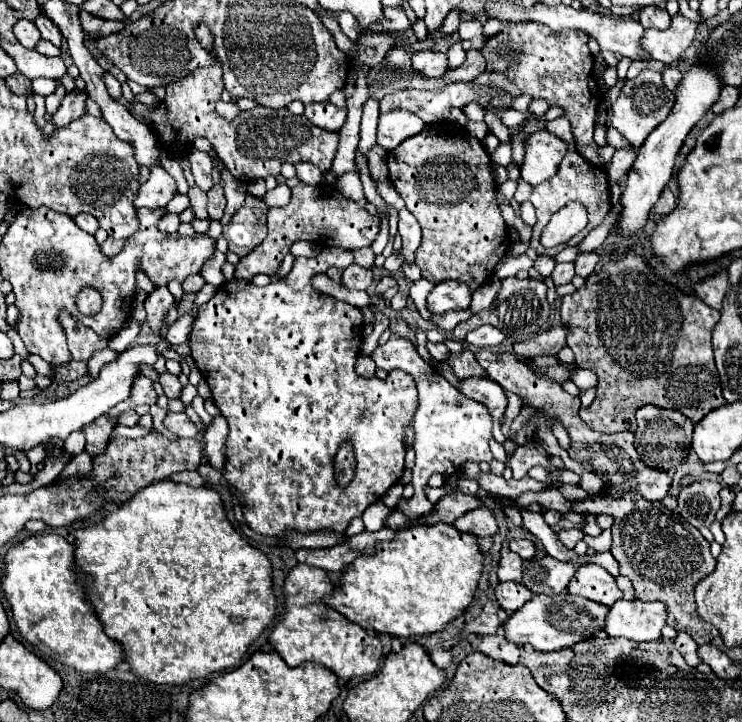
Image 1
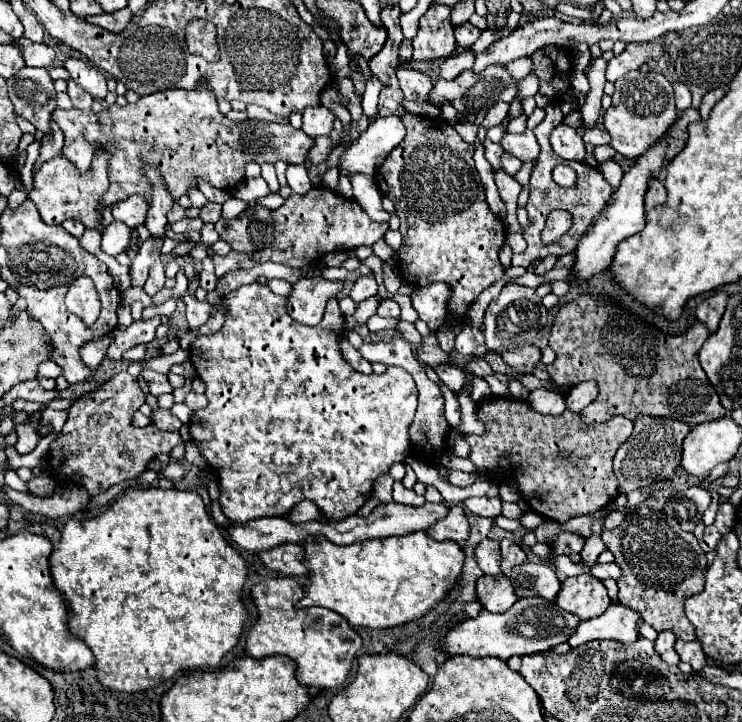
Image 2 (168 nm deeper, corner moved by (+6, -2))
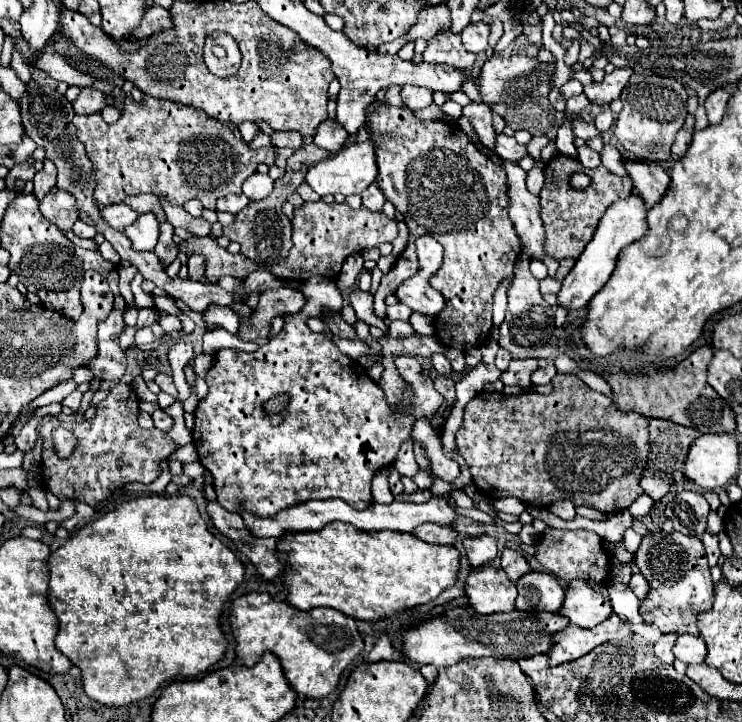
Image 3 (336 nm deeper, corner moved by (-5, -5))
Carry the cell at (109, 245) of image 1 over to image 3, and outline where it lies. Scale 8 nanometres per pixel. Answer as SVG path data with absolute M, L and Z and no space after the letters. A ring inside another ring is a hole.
M144 214L140 216L132 226L128 226L124 230L124 236L130 238L132 242L132 250L154 250L156 242L158 242L158 220L154 218L154 214Z

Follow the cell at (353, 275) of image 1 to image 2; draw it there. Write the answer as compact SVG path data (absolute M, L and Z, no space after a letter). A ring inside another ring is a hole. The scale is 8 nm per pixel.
M301 277L287 297L289 315L303 325L317 325L321 321L319 313L325 311L329 297L337 297L343 283L327 281L323 277Z

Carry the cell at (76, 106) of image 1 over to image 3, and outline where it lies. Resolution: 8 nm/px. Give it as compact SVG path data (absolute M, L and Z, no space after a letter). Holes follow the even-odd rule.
M46 158L44 168L34 176L34 196L42 200L52 186L56 186L56 166Z

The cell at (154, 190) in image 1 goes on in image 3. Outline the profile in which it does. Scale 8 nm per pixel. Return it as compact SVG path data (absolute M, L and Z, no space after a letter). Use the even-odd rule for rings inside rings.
M112 204L112 206L102 208L102 216L114 230L124 230L132 222L136 222L140 214L128 204Z

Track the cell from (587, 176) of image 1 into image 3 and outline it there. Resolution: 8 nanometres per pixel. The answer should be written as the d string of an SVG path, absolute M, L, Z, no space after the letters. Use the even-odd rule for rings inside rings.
M556 154L544 168L544 188L540 192L540 218L544 222L544 230L546 230L546 238L544 238L544 254L554 258L554 260L562 260L562 258L578 258L582 254L582 250L586 248L586 244L590 242L598 220L602 218L602 214L606 212L606 208L610 204L614 204L620 198L626 198L632 192L632 180L628 176L618 178L614 174L610 174L604 166L600 166L598 170L588 170L584 166L580 166L578 160L568 158L564 154ZM572 172L584 172L592 178L592 184L586 190L576 190L568 184L568 178Z

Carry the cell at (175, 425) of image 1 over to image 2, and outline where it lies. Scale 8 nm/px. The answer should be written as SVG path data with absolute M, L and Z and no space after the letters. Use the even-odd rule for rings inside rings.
M159 407L155 411L151 411L151 423L161 431L177 431L183 425L171 411L159 409Z

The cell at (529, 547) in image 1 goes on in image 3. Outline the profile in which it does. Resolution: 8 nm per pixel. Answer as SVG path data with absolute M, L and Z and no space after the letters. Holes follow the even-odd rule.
M510 548L502 552L502 568L512 582L516 582L526 572L530 572L530 564L524 558L524 554L520 550L510 550Z

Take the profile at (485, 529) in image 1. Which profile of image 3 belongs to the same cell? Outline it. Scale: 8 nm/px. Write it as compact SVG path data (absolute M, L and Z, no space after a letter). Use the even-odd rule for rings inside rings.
M426 522L426 524L418 526L412 534L418 536L420 540L424 540L424 542L430 542L430 544L454 544L456 538L458 538L454 524L440 526L440 524L434 524L434 522Z

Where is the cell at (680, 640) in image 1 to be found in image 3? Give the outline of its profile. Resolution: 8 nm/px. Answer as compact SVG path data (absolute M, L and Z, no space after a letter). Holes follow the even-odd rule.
M662 634L662 638L654 644L654 654L658 656L658 660L662 660L664 664L672 664L674 662L674 654L672 654L672 646L676 642L678 634Z

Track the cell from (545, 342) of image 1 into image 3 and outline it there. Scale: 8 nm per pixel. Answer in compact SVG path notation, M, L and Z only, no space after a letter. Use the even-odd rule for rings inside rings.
M528 358L528 360L512 360L508 370L502 372L500 380L504 384L518 384L522 388L530 388L530 376L532 372L538 368L538 360L536 358Z

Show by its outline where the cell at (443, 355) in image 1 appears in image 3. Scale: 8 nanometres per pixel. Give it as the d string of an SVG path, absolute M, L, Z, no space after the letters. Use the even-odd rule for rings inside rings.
M392 322L390 324L390 336L392 338L408 338L414 334L416 334L416 330L412 328L410 322Z

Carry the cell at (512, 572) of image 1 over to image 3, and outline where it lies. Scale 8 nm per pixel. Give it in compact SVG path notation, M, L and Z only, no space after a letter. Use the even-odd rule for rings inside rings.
M492 536L466 538L464 546L466 546L466 552L468 552L472 568L486 566L486 564L494 562L494 558L498 556L498 546L496 546L496 540Z

